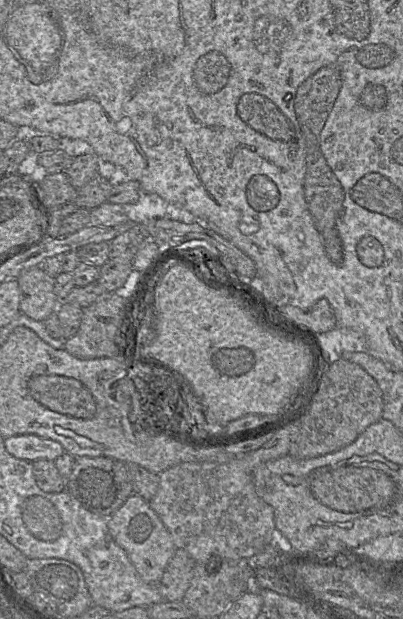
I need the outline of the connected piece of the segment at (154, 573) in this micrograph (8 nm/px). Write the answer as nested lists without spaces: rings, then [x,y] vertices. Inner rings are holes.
[[[137,494],[130,495],[125,503],[107,519],[107,525],[112,538],[124,549],[140,577],[149,584],[157,584],[174,555],[176,546],[169,531],[148,501]]]

